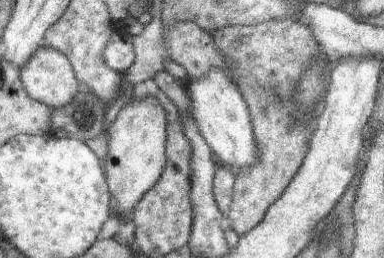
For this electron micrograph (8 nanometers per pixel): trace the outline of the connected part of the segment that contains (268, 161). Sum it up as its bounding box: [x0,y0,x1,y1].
[211,19,323,235]

